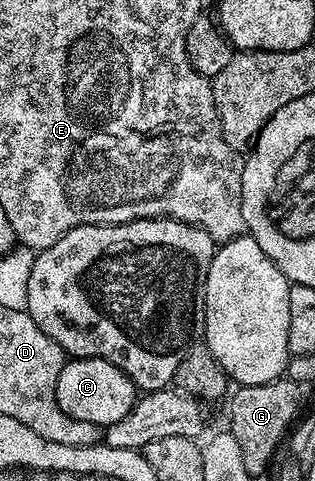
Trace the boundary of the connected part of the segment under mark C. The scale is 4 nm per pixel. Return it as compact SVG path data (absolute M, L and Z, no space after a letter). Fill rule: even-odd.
M67 359L56 382L56 402L60 406L60 410L64 410L64 414L68 414L72 418L89 424L105 426L112 422L120 422L120 418L124 418L124 414L128 414L134 409L135 399L134 383L107 360Z

